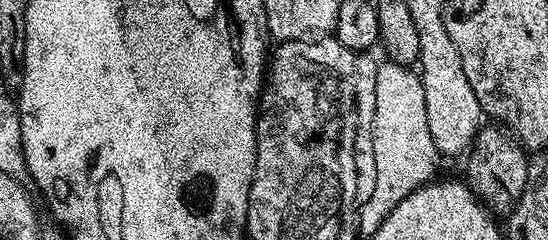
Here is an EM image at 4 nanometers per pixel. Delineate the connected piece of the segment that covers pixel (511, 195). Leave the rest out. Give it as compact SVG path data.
M484 126L476 133L476 139L473 140L466 159L468 159L466 183L477 200L497 217L511 216L530 179L529 153L521 148L503 127Z

